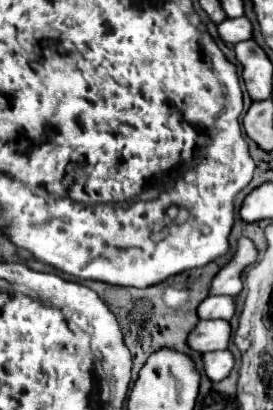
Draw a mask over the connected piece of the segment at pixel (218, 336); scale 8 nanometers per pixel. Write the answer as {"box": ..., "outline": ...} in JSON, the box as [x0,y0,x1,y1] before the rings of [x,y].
{"box":[188,320,232,354],"outline":[[[200,320],[196,330],[190,332],[188,344],[202,354],[212,350],[226,350],[230,344],[232,326],[228,320]]]}

